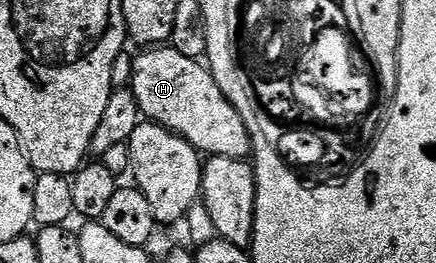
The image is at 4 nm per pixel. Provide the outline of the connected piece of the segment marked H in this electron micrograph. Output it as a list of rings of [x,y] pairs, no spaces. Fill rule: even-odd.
[[[154,45],[134,55],[132,90],[149,122],[169,127],[188,140],[203,156],[219,155],[249,160],[252,144],[248,129],[199,60],[184,57],[171,45]]]

